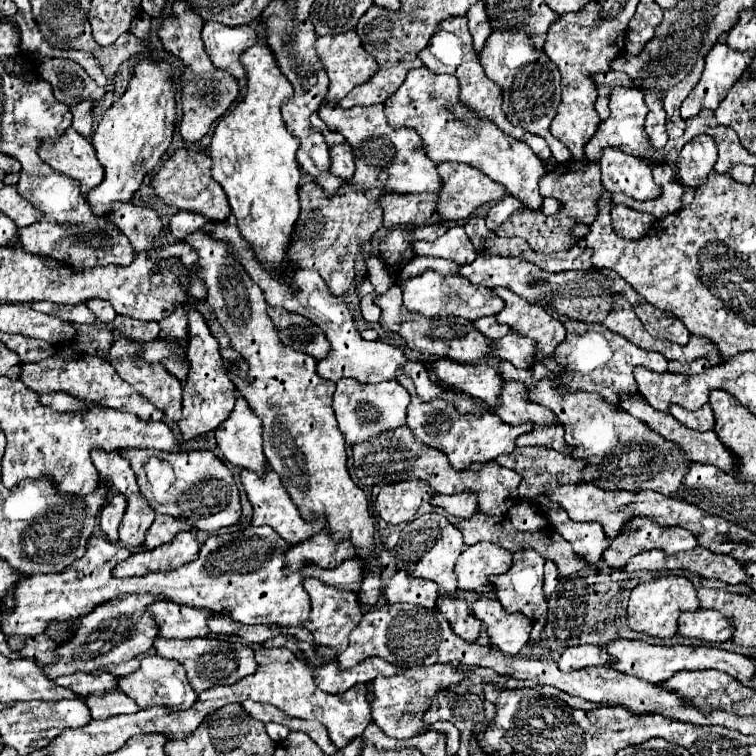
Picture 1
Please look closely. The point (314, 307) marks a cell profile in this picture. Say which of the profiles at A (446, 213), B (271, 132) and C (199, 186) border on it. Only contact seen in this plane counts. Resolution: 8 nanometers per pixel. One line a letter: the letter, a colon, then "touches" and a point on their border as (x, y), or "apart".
A: apart
B: touches (255, 250)
C: touches (201, 214)

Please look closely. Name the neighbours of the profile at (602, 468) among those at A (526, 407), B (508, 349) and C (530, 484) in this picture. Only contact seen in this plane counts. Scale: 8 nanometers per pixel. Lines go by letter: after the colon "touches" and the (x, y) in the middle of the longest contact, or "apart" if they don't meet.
A: touches (533, 400)
B: touches (514, 364)
C: touches (584, 468)

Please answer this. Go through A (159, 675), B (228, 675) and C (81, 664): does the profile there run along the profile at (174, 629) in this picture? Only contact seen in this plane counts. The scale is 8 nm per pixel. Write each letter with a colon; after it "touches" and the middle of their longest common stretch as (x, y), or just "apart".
A: apart
B: touches (181, 638)
C: touches (152, 616)

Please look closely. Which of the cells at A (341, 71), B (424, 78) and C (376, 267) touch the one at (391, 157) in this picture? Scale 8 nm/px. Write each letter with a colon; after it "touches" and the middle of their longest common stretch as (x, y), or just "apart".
A: touches (329, 104)
B: touches (413, 130)
C: apart

